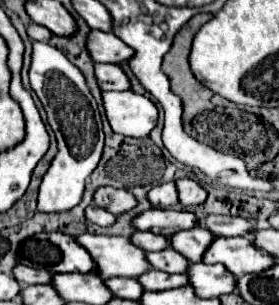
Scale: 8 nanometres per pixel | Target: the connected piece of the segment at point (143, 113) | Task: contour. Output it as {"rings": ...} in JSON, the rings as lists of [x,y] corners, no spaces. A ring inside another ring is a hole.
{"rings":[[[132,90],[102,92],[106,118],[114,132],[130,138],[146,138],[156,126],[158,110],[154,102]]]}

